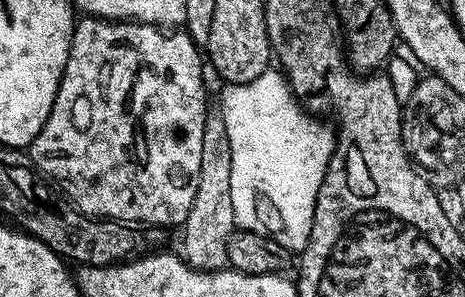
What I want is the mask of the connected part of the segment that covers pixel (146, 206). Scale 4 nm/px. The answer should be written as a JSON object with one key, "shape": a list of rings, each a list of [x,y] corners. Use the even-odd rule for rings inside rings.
{"shape":[[[81,17],[76,23],[76,29],[72,31],[70,56],[66,60],[64,75],[58,92],[54,96],[54,108],[50,108],[50,116],[42,132],[38,132],[38,136],[32,141],[31,165],[39,173],[41,170],[42,173],[49,174],[72,197],[73,204],[84,213],[81,215],[91,216],[96,220],[115,220],[125,224],[149,222],[152,226],[172,226],[175,222],[176,225],[183,223],[194,204],[194,196],[198,192],[198,180],[202,168],[202,128],[210,113],[208,94],[204,91],[204,66],[206,70],[201,47],[183,29],[167,30],[152,26],[149,22]]]}

